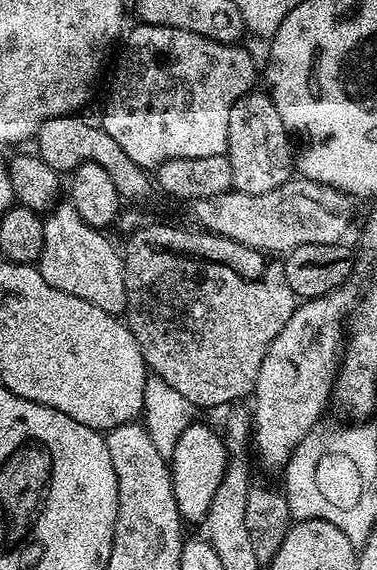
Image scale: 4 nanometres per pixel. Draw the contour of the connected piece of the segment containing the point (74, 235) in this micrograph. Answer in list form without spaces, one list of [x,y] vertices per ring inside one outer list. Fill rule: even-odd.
[[[70,201],[60,202],[43,219],[43,248],[37,266],[43,280],[53,289],[73,293],[73,297],[81,297],[81,301],[89,301],[89,305],[119,317],[127,310],[129,279],[123,276],[123,259],[118,249],[103,235],[106,234],[100,228],[81,221]]]

